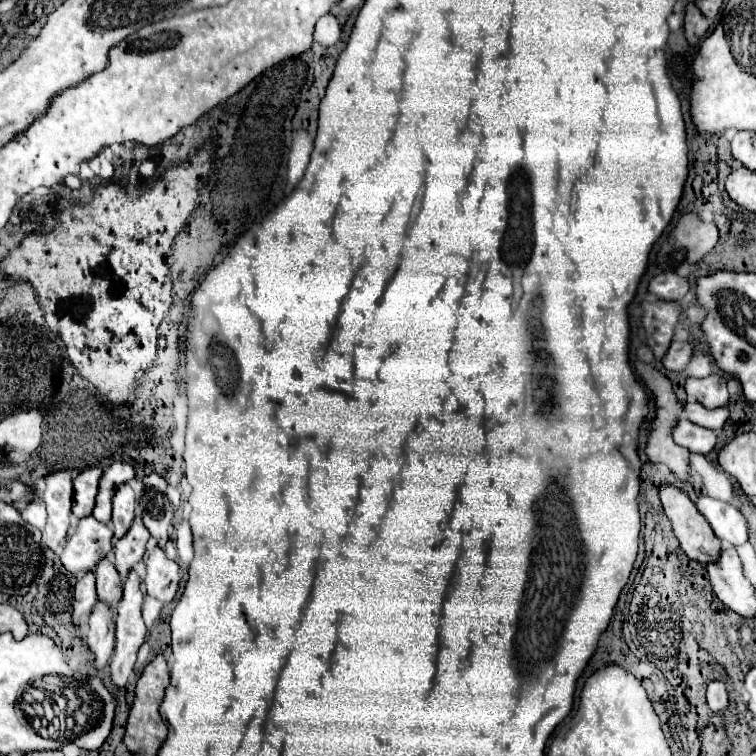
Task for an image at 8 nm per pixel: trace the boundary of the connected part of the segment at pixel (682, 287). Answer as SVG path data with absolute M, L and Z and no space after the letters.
M662 272L656 278L652 278L648 290L662 300L682 300L684 294L690 290L688 278L678 276L676 272Z

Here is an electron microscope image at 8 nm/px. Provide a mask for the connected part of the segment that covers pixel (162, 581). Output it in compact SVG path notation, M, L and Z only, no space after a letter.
M154 548L146 556L146 594L162 602L170 602L180 584L180 568L174 560L166 558L162 548Z

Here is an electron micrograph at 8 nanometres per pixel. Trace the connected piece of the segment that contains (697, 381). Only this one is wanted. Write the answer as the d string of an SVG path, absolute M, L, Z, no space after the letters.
M710 374L706 378L688 378L686 394L690 400L696 400L706 408L720 408L728 404L726 378L722 374Z

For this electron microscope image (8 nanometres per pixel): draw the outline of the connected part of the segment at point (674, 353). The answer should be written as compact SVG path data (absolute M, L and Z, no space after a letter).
M672 342L662 364L666 370L682 372L682 370L686 370L692 354L694 354L694 346L690 342Z

